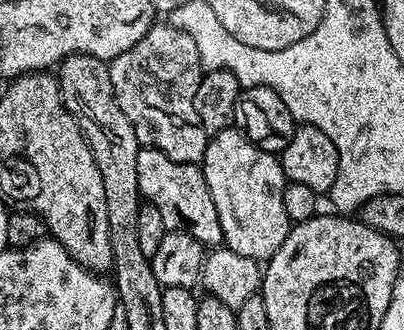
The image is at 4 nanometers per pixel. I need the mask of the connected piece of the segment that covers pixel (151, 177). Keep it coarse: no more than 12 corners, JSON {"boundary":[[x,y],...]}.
{"boundary":[[138,152],[141,199],[169,231],[223,243],[197,163]]}

